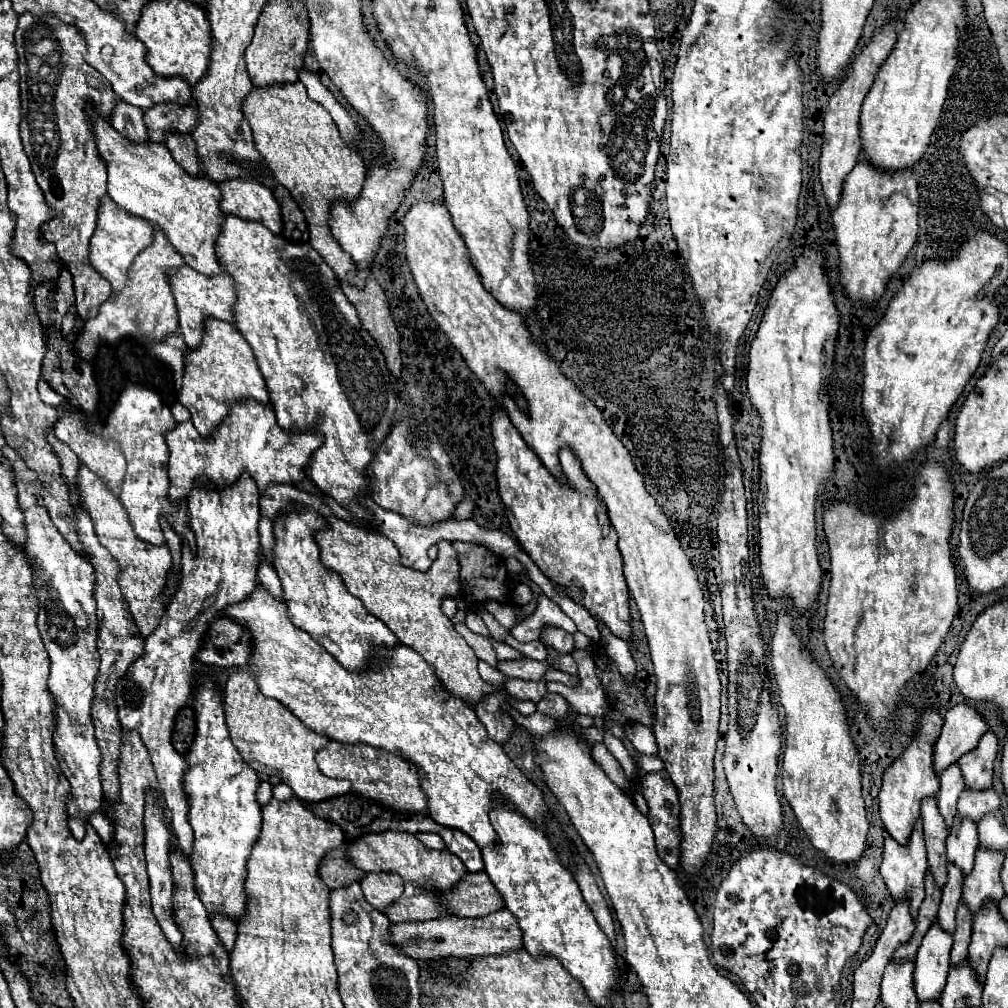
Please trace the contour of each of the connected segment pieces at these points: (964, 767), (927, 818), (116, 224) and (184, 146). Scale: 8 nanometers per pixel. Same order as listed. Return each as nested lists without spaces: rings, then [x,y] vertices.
[[[989,730],[981,738],[981,742],[979,742],[979,746],[975,750],[961,756],[957,766],[961,768],[965,786],[969,790],[987,790],[987,788],[991,788],[993,762],[997,758],[997,752],[999,752],[997,736]]]
[[[927,798],[921,804],[921,818],[923,818],[923,830],[925,830],[925,844],[927,844],[927,860],[929,860],[929,872],[935,876],[937,886],[943,886],[947,880],[947,860],[945,860],[945,840],[947,840],[947,828],[941,820],[941,814],[937,812],[935,798]]]
[[[105,196],[101,200],[97,232],[91,238],[91,264],[105,280],[109,280],[113,294],[117,294],[117,292],[121,292],[121,288],[125,288],[129,266],[133,264],[135,256],[145,246],[151,244],[151,240],[153,240],[153,226],[147,220],[141,220],[139,216],[123,212],[123,208],[119,208],[109,196]]]
[[[169,134],[165,146],[173,154],[173,158],[189,172],[189,174],[199,174],[199,156],[197,156],[197,146],[195,140],[189,134]]]

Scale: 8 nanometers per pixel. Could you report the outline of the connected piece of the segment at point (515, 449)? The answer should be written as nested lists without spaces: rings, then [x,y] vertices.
[[[495,404],[491,414],[491,436],[497,454],[495,472],[499,494],[521,548],[553,584],[565,586],[577,604],[583,604],[593,616],[599,616],[615,636],[629,640],[629,588],[623,578],[617,534],[577,454],[571,448],[559,450],[565,482],[557,480],[545,464],[541,464],[533,448],[527,446],[519,430],[511,424],[509,414],[499,404]]]

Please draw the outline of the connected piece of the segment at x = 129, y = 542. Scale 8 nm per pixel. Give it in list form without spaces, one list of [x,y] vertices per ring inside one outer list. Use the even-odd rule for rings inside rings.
[[[85,464],[79,466],[75,484],[77,484],[79,504],[83,510],[89,512],[99,542],[121,564],[119,584],[121,584],[123,596],[127,598],[129,610],[139,624],[145,624],[141,628],[141,632],[147,632],[149,618],[145,618],[145,616],[161,616],[163,614],[163,608],[161,608],[163,604],[159,600],[161,598],[159,594],[165,588],[167,574],[171,570],[171,552],[167,546],[149,546],[149,542],[143,542],[135,536],[131,520],[129,520],[127,510],[123,508],[119,496],[113,496],[113,492],[109,492],[109,488],[105,488],[105,482],[99,476],[93,476],[93,472],[89,472],[89,468],[85,468]],[[139,616],[143,616],[143,618],[139,620]]]

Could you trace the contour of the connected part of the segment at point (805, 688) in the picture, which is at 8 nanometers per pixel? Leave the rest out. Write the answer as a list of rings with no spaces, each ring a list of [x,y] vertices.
[[[779,614],[771,642],[777,680],[775,698],[785,710],[783,794],[811,844],[835,862],[857,862],[865,850],[867,816],[861,798],[861,772],[855,744],[845,722],[845,708],[827,674],[813,662],[791,630],[791,616]]]

